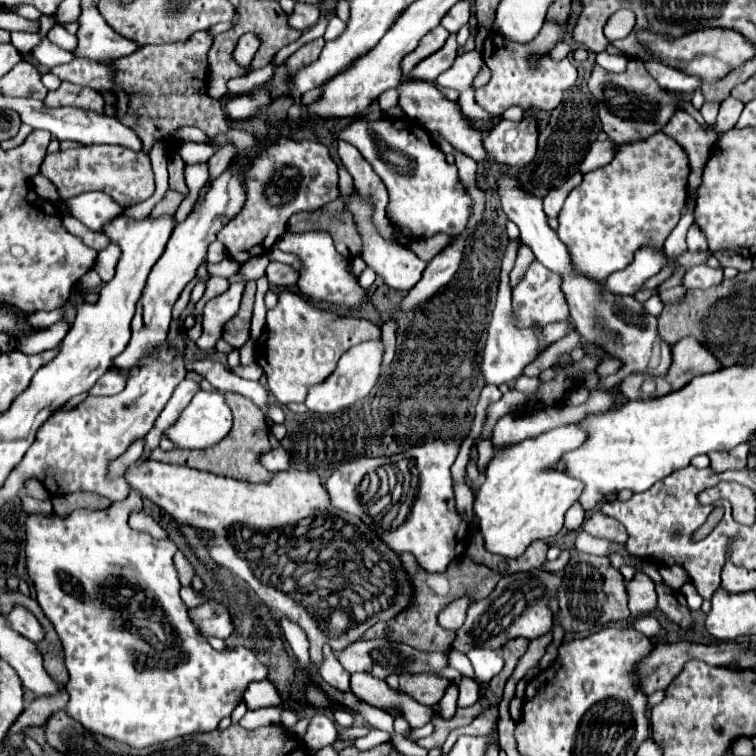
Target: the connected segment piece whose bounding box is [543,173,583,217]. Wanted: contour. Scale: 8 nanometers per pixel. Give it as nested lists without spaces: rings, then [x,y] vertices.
[[[575,173],[575,175],[571,175],[559,189],[549,191],[547,197],[543,199],[545,215],[547,215],[547,217],[557,217],[559,211],[561,211],[561,207],[563,207],[563,203],[565,203],[565,199],[567,199],[567,195],[569,195],[581,181],[583,181],[583,175],[581,175],[581,173]]]

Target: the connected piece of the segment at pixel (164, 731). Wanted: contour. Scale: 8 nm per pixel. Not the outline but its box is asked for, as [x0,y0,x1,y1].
[25,491,267,747]

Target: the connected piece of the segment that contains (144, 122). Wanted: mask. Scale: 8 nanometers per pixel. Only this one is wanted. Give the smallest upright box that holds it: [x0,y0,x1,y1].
[49,31,231,153]

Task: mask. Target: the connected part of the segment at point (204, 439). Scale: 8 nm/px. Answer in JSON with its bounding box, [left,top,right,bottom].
[167,391,233,449]

